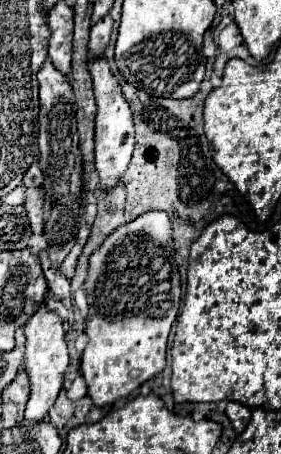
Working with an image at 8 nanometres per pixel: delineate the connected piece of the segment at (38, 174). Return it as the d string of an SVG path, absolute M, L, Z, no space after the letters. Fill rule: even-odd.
M34 162L32 166L30 166L30 170L26 172L26 176L24 176L24 180L22 180L22 184L26 186L26 188L38 188L38 186L42 186L42 182L44 182L44 176L42 176L42 170L40 170L40 166Z

